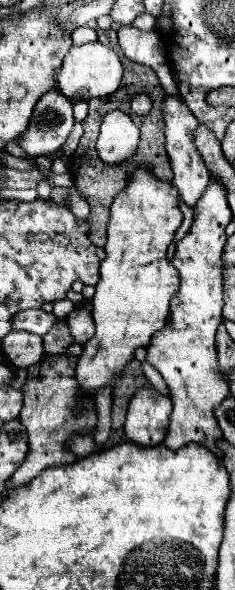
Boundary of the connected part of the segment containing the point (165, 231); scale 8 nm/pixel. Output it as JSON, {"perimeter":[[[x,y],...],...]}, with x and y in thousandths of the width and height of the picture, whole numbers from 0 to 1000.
{"perimeter":[[[574,285],[549,298],[549,312],[532,315],[532,322],[506,325],[506,332],[489,332],[472,346],[472,366],[455,380],[455,414],[447,414],[455,437],[430,444],[430,475],[387,508],[413,563],[362,583],[362,593],[336,603],[328,617],[336,654],[379,668],[413,664],[447,651],[481,651],[515,637],[523,624],[557,614],[574,593],[591,586],[634,586],[643,569],[702,556],[702,546],[719,539],[719,515],[762,485],[753,458],[728,451],[728,444],[702,434],[711,417],[736,410],[736,400],[779,376],[762,339],[770,339],[762,322],[728,305],[668,302],[643,285]]]}

